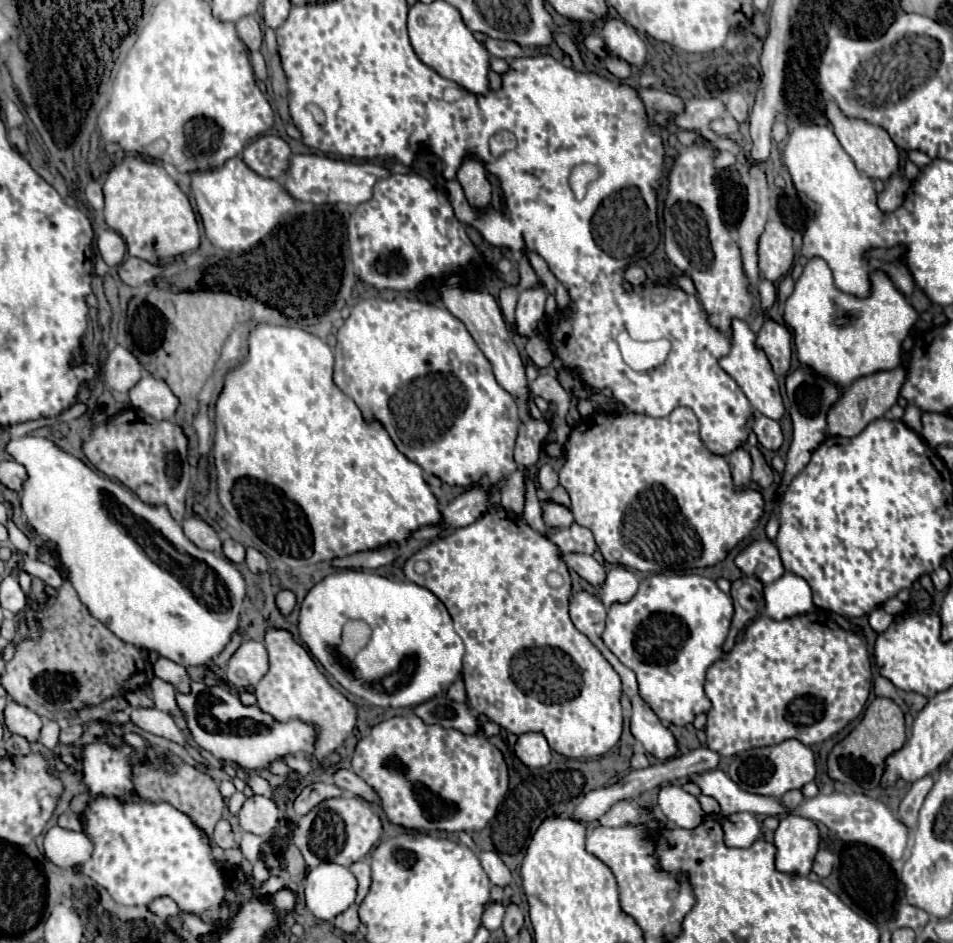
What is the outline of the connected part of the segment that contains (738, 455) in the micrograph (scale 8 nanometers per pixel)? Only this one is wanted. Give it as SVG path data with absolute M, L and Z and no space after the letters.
M737 448L733 454L727 456L735 488L745 490L751 486L751 458L747 448Z

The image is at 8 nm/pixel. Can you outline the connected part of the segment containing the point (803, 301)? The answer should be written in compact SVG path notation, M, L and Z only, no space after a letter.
M809 258L799 280L795 282L793 294L785 302L783 320L793 332L793 344L797 352L797 360L811 368L817 376L823 376L825 380L831 380L833 384L839 384L839 388L847 388L853 380L879 372L879 370L891 370L901 364L901 344L909 336L909 330L913 328L917 320L915 308L909 304L905 294L895 288L893 280L883 270L871 270L869 272L871 292L867 298L859 298L847 292L841 292L833 284L831 270L825 260Z

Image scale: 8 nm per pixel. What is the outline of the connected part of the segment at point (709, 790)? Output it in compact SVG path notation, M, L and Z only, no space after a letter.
M713 770L713 772L703 772L699 776L699 788L703 794L713 796L719 806L721 814L739 814L739 812L751 812L751 814L761 814L761 816L775 816L789 812L783 808L783 804L771 796L759 796L759 794L749 794L741 790L725 772Z

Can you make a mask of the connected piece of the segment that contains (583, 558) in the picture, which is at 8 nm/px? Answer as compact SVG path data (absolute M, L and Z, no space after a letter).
M563 554L563 560L567 562L569 568L573 568L591 586L599 588L599 584L603 584L603 576L607 574L605 566L601 566L593 556L587 556L587 554Z

